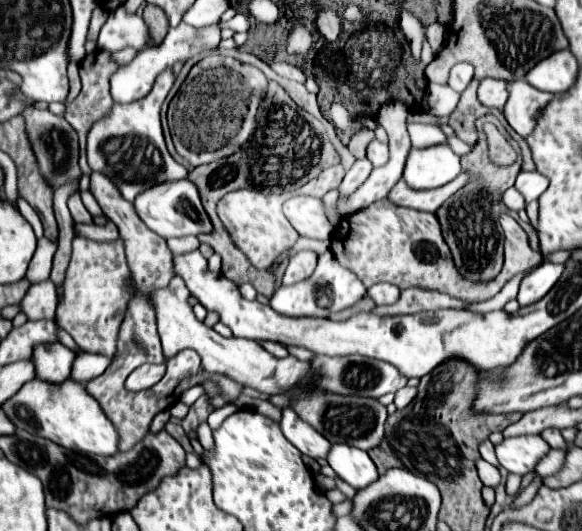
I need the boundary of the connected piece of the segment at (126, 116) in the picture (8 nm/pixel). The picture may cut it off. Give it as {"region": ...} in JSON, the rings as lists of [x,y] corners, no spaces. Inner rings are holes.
{"region":[[[165,68],[151,92],[131,104],[113,104],[109,114],[97,120],[87,136],[87,160],[91,170],[105,174],[123,194],[125,200],[133,202],[139,192],[145,188],[151,188],[151,184],[161,184],[167,180],[181,180],[189,176],[189,170],[175,162],[171,154],[167,152],[161,122],[159,122],[159,110],[163,100],[167,98],[171,86],[175,82],[173,68]]]}

